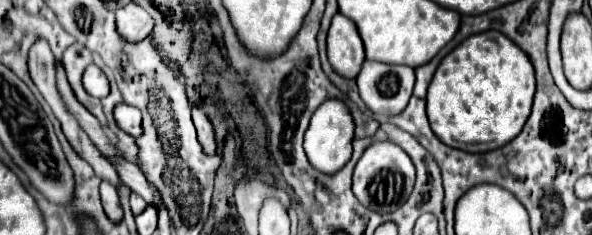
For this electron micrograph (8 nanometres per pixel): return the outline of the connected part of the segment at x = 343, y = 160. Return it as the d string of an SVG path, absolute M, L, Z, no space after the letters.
M339 100L323 102L313 114L311 124L305 132L305 142L303 142L307 160L313 164L313 168L317 168L321 174L337 174L351 158L353 128L355 128L353 118L349 116L349 110L343 102Z

